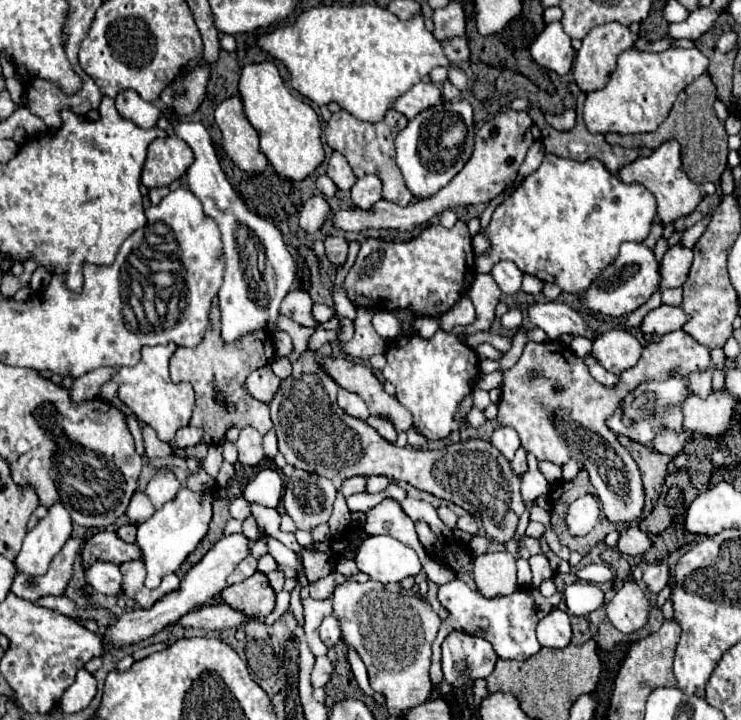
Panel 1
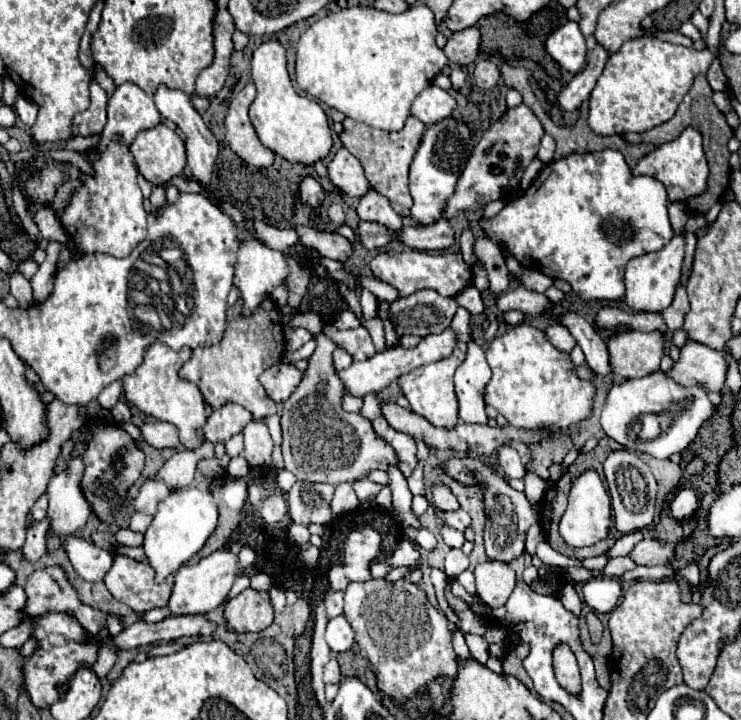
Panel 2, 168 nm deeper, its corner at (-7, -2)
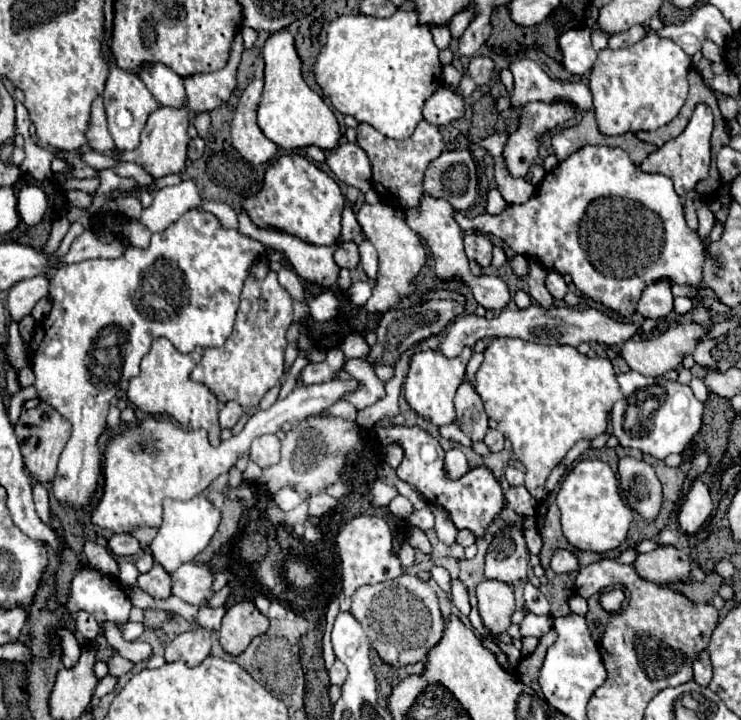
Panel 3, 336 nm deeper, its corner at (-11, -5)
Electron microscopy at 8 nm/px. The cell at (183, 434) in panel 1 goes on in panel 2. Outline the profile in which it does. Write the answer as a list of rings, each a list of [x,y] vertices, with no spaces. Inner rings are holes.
[[[223,405],[223,409],[215,409],[205,425],[201,427],[203,431],[203,441],[209,443],[221,443],[231,439],[233,435],[241,433],[245,429],[245,425],[251,421],[251,413],[247,409],[243,409],[241,405]]]

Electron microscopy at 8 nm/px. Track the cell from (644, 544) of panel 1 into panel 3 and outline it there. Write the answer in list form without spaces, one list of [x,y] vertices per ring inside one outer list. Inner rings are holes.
[[[659,546],[649,554],[639,554],[635,560],[637,574],[655,584],[687,582],[691,576],[691,566],[691,556],[673,546]]]

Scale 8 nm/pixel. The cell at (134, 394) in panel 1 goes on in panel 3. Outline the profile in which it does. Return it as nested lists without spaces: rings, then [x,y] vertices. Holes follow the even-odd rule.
[[[167,338],[153,340],[151,350],[141,360],[141,372],[137,378],[129,380],[127,396],[129,400],[143,412],[149,414],[169,414],[179,424],[189,428],[205,428],[211,444],[221,444],[221,428],[219,428],[219,398],[201,382],[191,380],[191,370],[195,368],[189,354],[181,354]]]

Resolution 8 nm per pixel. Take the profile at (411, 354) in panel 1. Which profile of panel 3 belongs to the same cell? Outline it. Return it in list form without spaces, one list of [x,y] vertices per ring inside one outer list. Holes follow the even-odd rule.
[[[463,348],[463,352],[455,358],[447,358],[443,356],[439,350],[421,350],[415,352],[409,364],[409,372],[405,376],[405,398],[409,402],[409,406],[423,418],[431,420],[437,426],[445,426],[451,424],[455,420],[455,408],[453,408],[453,396],[459,388],[459,384],[463,382],[465,376],[465,366],[471,358],[473,350],[471,348]]]

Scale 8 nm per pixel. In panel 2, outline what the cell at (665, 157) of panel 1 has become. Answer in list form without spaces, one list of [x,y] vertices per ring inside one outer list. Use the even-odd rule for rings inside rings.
[[[687,127],[677,139],[657,147],[653,153],[645,155],[633,169],[633,175],[649,175],[659,179],[665,189],[667,189],[667,197],[671,203],[681,201],[685,203],[691,197],[697,197],[701,193],[707,191],[707,161],[703,155],[703,147],[701,147],[701,135],[699,131],[695,131],[693,127]]]

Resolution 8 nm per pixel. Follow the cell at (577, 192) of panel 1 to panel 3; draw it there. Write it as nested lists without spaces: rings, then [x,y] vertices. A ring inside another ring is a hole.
[[[583,146],[567,160],[559,162],[527,204],[507,206],[501,214],[481,214],[475,218],[453,212],[461,230],[481,230],[501,238],[513,252],[521,256],[535,258],[543,268],[559,274],[571,274],[575,286],[595,302],[611,308],[623,318],[631,318],[641,298],[641,292],[657,282],[667,280],[669,284],[681,286],[703,286],[703,266],[707,258],[709,238],[699,238],[699,234],[687,228],[683,198],[673,190],[673,180],[663,174],[641,172],[625,150],[609,146]]]

